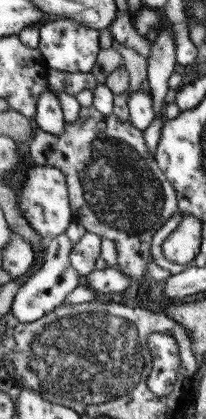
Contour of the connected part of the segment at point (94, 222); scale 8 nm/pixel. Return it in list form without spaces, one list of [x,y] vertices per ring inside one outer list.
[[[91,106],[82,107],[79,119],[77,119],[77,121],[73,123],[66,122],[63,133],[60,133],[59,135],[47,133],[47,131],[43,131],[43,129],[39,129],[36,125],[34,125],[34,133],[33,137],[31,137],[30,142],[30,155],[37,166],[50,166],[59,169],[63,173],[63,176],[65,176],[68,189],[68,201],[71,206],[73,221],[83,225],[87,232],[95,233],[99,237],[105,237],[105,239],[113,241],[113,244],[115,245],[115,249],[117,251],[117,269],[121,270],[124,275],[128,275],[132,279],[132,283],[138,279],[141,279],[141,283],[145,281],[146,265],[148,264],[148,261],[152,258],[151,243],[153,237],[158,229],[174,213],[178,212],[178,197],[176,196],[174,187],[171,186],[171,183],[169,183],[169,181],[167,181],[165,175],[161,172],[161,169],[155,162],[153,154],[151,154],[149,152],[149,149],[147,149],[147,145],[145,145],[144,131],[141,131],[141,129],[137,129],[137,127],[133,125],[133,122],[129,120],[119,121],[119,119],[117,119],[117,117],[115,117],[113,113],[105,117],[105,115],[101,115],[99,111],[95,111],[95,107]]]

